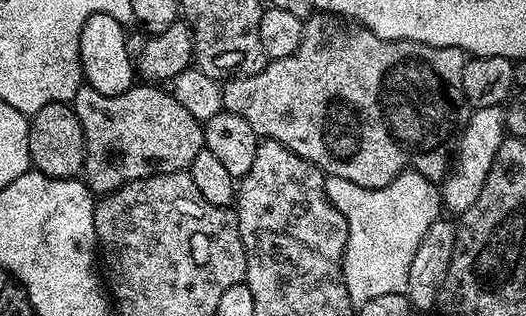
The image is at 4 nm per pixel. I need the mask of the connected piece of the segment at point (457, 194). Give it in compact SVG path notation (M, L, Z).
M502 106L477 108L471 113L468 124L462 129L456 142L456 157L452 162L452 169L447 173L440 186L442 205L454 216L463 214L480 196L480 188L488 180L488 170L492 168L492 160L496 157L496 150L500 148L502 139L507 137L506 116Z

